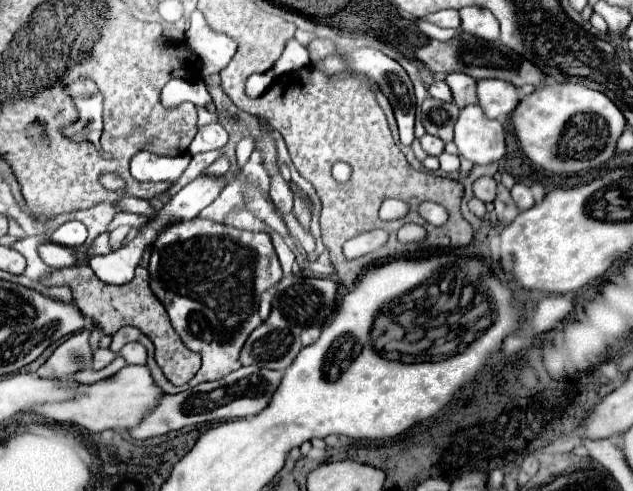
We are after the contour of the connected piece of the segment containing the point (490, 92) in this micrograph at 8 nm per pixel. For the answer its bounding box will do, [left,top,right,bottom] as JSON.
[477,79,519,121]

